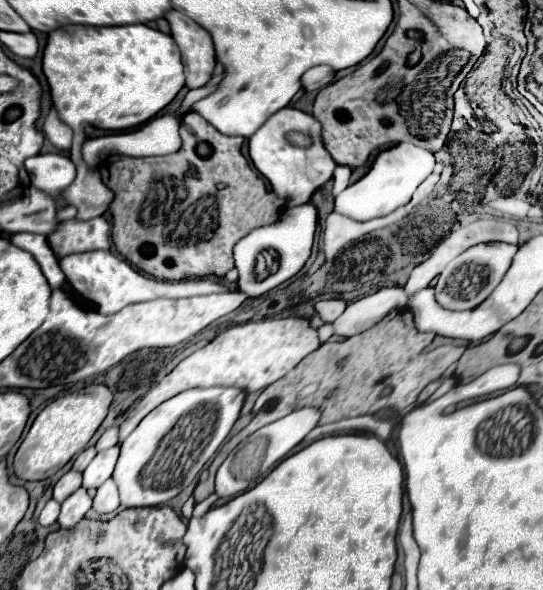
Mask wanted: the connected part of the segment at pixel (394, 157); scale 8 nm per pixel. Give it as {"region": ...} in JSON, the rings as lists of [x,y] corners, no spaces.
{"region":[[[400,142],[388,150],[382,150],[376,156],[370,170],[358,182],[350,184],[346,190],[336,194],[334,212],[342,214],[346,218],[352,218],[356,222],[366,222],[372,218],[386,216],[386,214],[394,212],[396,208],[410,202],[414,190],[426,180],[426,176],[432,172],[432,168],[434,168],[434,154],[420,146]]]}

